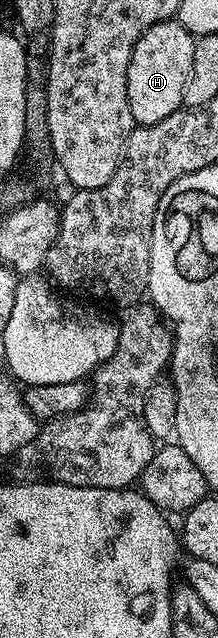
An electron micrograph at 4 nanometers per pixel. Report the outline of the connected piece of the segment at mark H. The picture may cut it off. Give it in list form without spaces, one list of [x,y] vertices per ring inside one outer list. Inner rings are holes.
[[[176,19],[149,27],[137,39],[127,72],[129,111],[133,111],[136,126],[161,123],[161,119],[169,119],[169,115],[184,108],[185,83],[189,83],[193,71],[195,39],[196,34]]]

